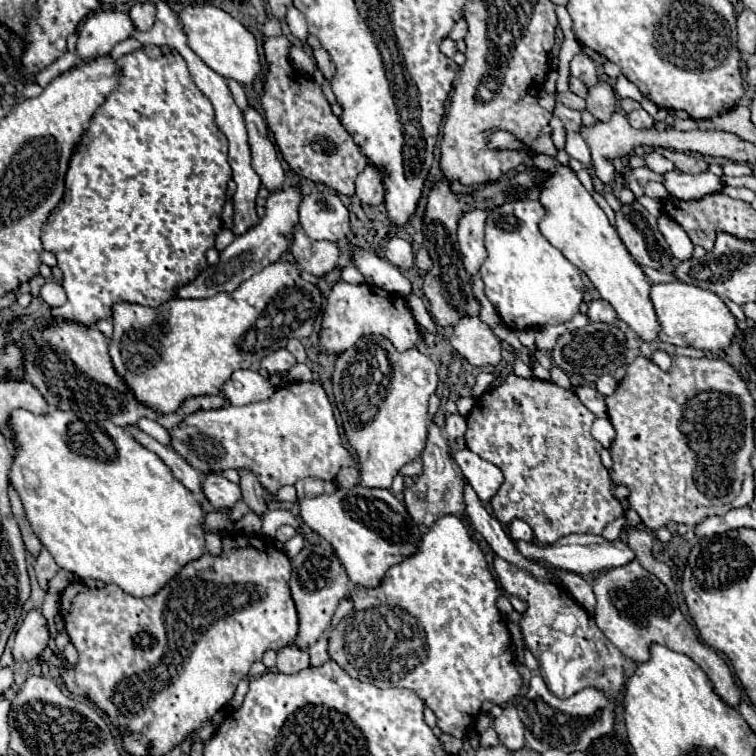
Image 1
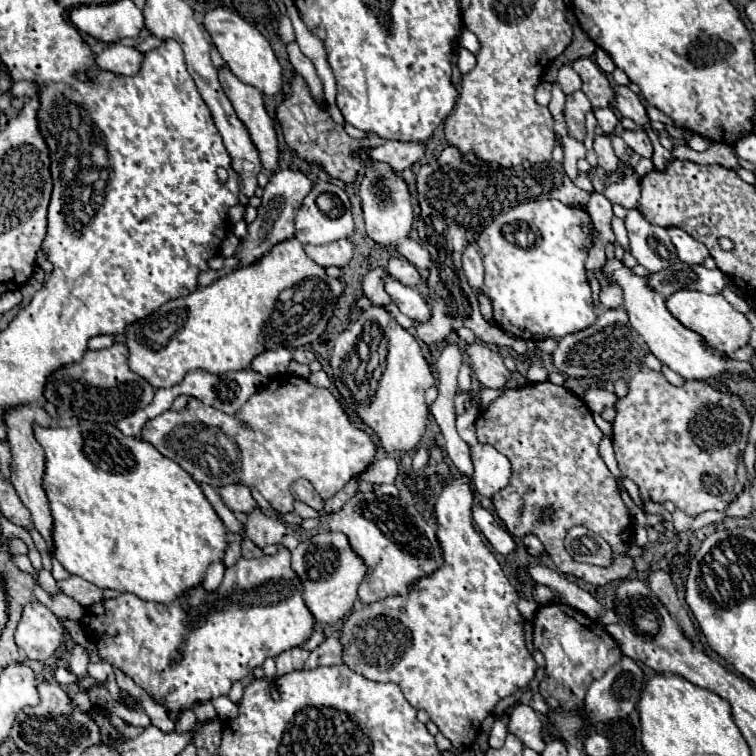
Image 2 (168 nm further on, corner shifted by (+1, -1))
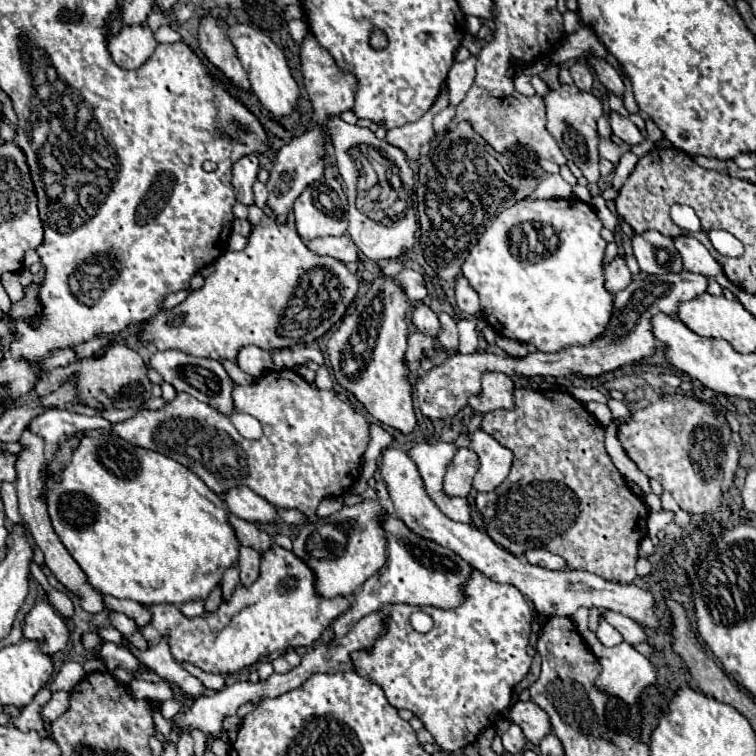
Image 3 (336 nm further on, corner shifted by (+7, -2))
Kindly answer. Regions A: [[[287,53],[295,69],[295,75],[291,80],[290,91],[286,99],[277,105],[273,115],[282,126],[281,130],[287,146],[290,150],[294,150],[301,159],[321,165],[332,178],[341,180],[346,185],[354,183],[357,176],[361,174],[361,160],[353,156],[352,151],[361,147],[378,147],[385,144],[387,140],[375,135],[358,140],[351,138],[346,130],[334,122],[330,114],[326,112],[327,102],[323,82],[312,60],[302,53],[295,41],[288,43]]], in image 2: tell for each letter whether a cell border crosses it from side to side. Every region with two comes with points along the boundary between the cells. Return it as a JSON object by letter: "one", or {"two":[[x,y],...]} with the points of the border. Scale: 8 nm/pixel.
{"A":{"two":[[295,73],[300,76],[307,85],[313,99],[325,111]]}}

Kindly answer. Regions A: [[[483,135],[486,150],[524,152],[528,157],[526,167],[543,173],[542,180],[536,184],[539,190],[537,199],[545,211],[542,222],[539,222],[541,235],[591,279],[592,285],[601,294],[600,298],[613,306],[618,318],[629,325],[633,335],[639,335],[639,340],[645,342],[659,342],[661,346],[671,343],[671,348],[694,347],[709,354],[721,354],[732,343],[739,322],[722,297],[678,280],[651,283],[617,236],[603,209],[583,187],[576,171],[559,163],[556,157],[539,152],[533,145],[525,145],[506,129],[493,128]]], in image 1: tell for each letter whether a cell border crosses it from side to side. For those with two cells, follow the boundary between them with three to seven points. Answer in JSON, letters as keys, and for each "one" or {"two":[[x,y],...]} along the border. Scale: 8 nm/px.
{"A":{"two":[[652,283],[649,288],[649,299],[658,324],[658,341]]}}

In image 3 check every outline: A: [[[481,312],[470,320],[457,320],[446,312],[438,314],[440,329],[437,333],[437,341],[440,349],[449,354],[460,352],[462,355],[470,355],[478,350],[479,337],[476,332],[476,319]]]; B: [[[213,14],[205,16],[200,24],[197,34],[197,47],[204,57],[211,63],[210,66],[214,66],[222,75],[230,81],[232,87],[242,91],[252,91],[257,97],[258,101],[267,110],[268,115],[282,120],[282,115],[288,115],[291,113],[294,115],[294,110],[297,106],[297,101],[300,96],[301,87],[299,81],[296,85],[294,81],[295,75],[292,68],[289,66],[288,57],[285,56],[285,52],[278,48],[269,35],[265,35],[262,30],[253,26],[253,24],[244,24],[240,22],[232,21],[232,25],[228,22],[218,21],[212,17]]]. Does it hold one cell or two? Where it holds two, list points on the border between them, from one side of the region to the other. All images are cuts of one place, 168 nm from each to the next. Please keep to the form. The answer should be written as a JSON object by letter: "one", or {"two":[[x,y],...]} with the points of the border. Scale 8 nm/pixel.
{"A":{"two":[[457,320],[458,336],[458,351]]},"B":{"two":[[224,22],[225,38],[232,45],[242,68],[246,72],[251,90]]}}

